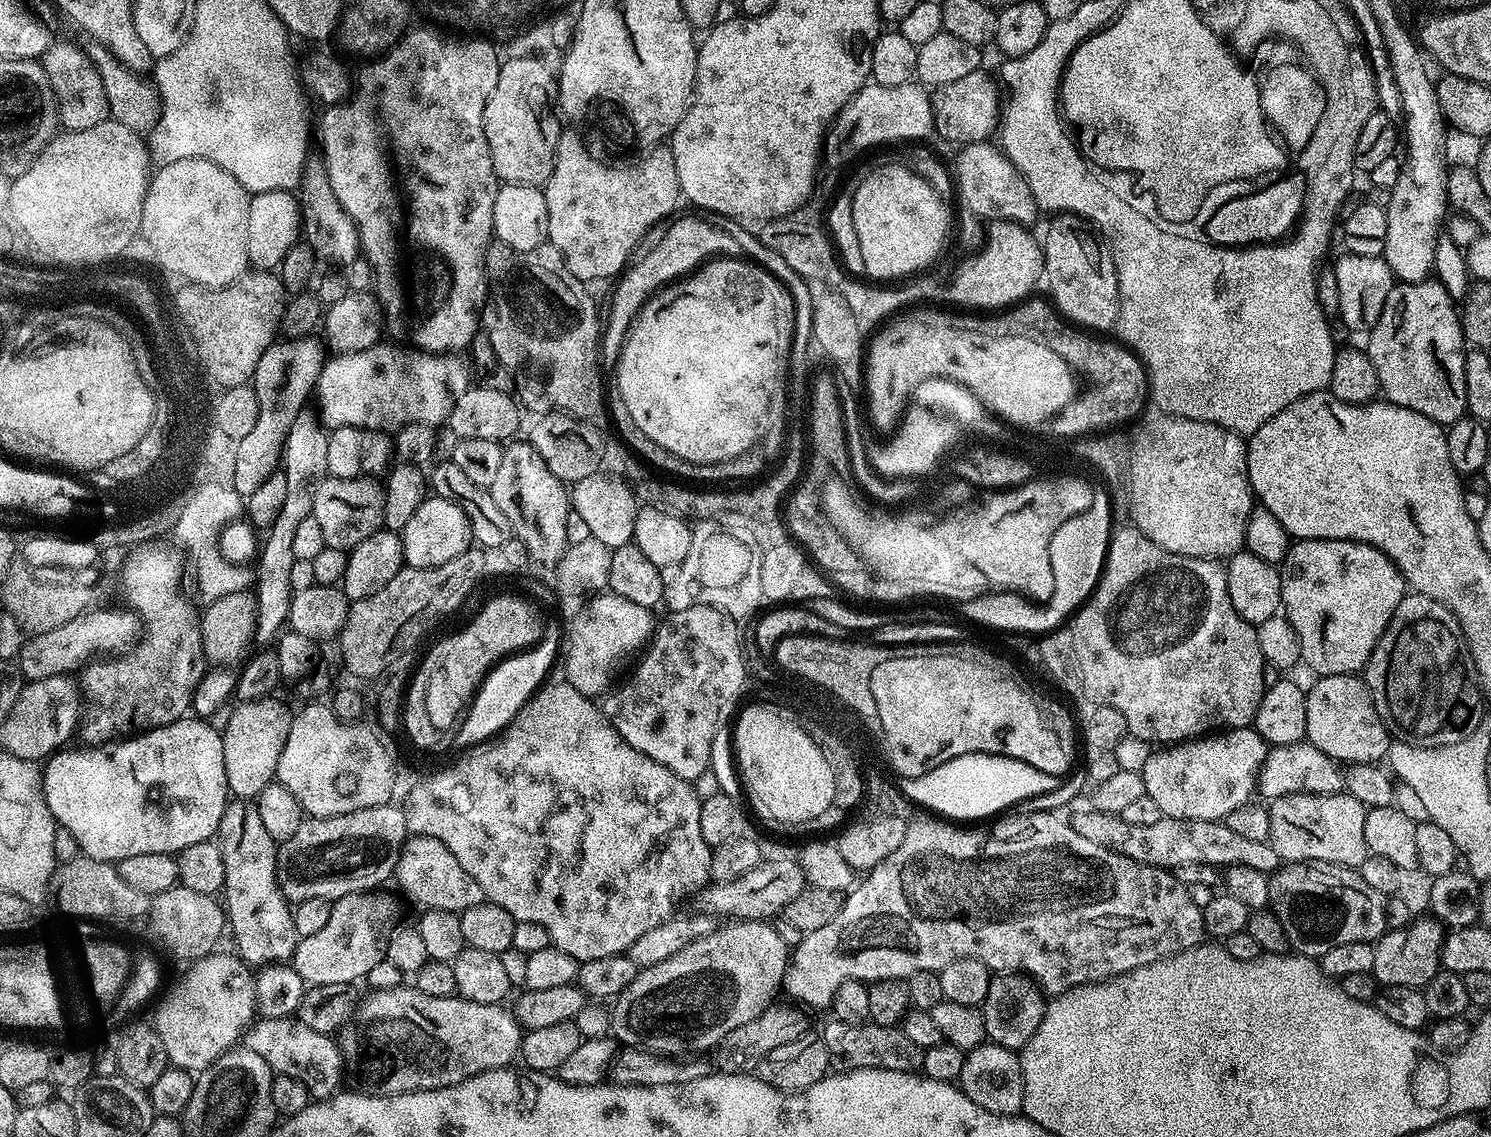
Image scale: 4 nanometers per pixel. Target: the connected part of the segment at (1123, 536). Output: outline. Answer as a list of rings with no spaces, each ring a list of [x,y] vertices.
[[[1134,526],[1117,527],[1111,533],[1108,542],[1104,571],[1101,572],[1092,595],[1076,609],[1071,617],[1070,629],[1073,634],[1075,666],[1079,671],[1081,689],[1096,703],[1114,706],[1114,710],[1119,710],[1122,718],[1126,718],[1129,733],[1139,739],[1147,740],[1152,746],[1179,744],[1186,740],[1203,737],[1213,730],[1247,728],[1255,721],[1256,711],[1264,697],[1265,687],[1262,682],[1264,659],[1262,650],[1258,650],[1258,634],[1255,627],[1246,623],[1238,614],[1238,610],[1234,610],[1234,602],[1230,602],[1228,573],[1223,563],[1216,560],[1199,560],[1197,556],[1174,554],[1150,542],[1150,538],[1146,538],[1146,534],[1142,534]]]

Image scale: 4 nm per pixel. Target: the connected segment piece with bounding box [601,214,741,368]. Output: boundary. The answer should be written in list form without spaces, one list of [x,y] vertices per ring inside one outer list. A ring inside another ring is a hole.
[[[690,214],[684,217],[675,217],[660,240],[651,248],[642,262],[625,269],[619,280],[610,310],[606,312],[606,319],[601,335],[601,361],[608,368],[615,367],[620,359],[620,352],[624,347],[624,340],[639,315],[641,309],[663,287],[673,283],[677,277],[682,278],[698,270],[702,264],[718,255],[726,258],[736,258],[741,255],[741,250],[736,241],[726,233],[708,226],[706,222],[696,220]],[[677,275],[677,276],[676,276]]]

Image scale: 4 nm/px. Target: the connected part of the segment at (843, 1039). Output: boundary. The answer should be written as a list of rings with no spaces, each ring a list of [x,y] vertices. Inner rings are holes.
[[[829,1019],[829,1024],[822,1029],[822,1035],[828,1051],[828,1063],[833,1073],[853,1072],[854,1070],[894,1070],[895,1072],[919,1073],[924,1066],[924,1049],[906,1038],[903,1027],[878,1026],[871,1022],[847,1024],[841,1020]]]

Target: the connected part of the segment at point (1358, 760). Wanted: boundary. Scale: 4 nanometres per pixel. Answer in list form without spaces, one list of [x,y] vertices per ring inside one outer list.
[[[1349,674],[1322,676],[1315,682],[1317,684],[1306,692],[1307,743],[1318,746],[1322,754],[1348,766],[1383,761],[1388,755],[1390,743],[1388,727],[1382,722],[1363,679]]]

